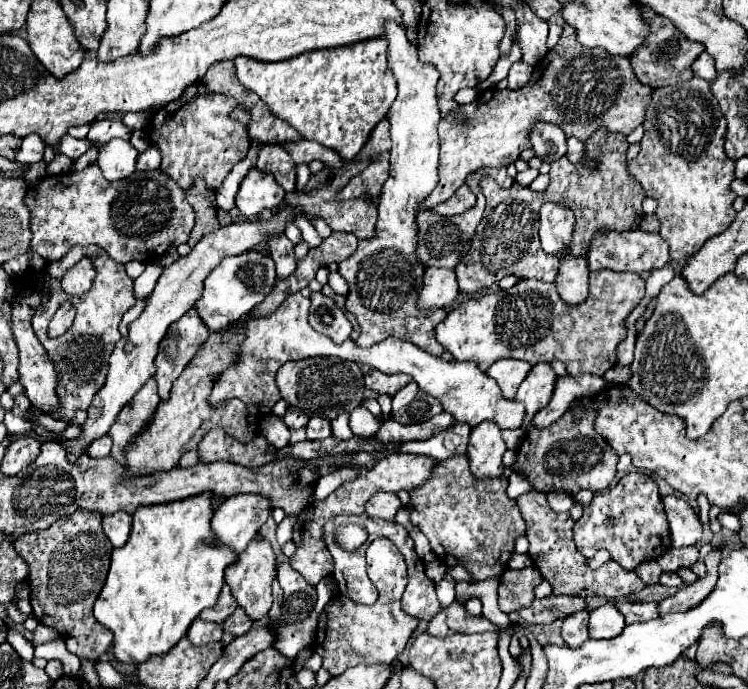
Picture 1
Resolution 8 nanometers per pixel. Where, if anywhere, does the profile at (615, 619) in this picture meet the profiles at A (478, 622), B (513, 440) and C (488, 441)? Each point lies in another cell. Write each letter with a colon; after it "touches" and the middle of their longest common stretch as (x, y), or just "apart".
A: apart
B: apart
C: apart

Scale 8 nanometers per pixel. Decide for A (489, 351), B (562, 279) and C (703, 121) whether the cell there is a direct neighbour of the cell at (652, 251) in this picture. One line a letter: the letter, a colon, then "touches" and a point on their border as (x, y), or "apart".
A: touches (615, 271)
B: touches (586, 264)
C: touches (666, 245)

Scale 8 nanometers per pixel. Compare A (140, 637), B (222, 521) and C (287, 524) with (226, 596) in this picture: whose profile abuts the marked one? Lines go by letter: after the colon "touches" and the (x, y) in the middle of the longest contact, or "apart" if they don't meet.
A: touches (216, 603)
B: apart
C: apart

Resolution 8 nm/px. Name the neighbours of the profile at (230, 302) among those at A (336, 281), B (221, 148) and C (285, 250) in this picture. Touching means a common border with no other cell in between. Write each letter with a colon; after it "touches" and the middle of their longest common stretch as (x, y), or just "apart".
A: apart
B: apart
C: touches (274, 265)

